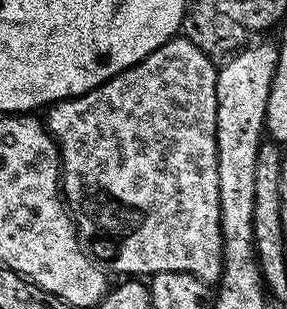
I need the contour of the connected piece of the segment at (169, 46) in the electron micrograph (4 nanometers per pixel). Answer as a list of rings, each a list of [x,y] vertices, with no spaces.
[[[178,35],[172,37],[167,43],[163,43],[163,47],[151,51],[151,55],[147,55],[142,61],[132,65],[130,69],[125,69],[119,75],[107,79],[99,87],[78,97],[69,97],[65,101],[48,106],[47,128],[61,151],[59,184],[69,215],[73,218],[73,226],[77,229],[77,239],[86,253],[92,255],[98,262],[104,263],[110,270],[113,268],[117,273],[125,273],[121,275],[185,272],[193,274],[198,280],[206,283],[220,282],[223,243],[221,242],[221,216],[219,215],[219,163],[215,143],[217,71],[218,66],[214,58],[199,51],[199,47],[195,47],[195,43],[191,43],[184,35]]]

